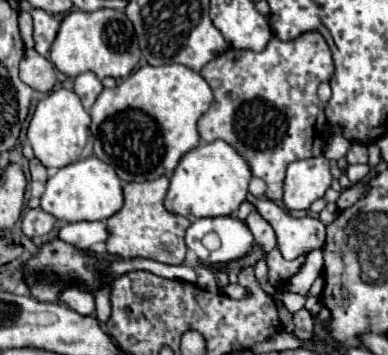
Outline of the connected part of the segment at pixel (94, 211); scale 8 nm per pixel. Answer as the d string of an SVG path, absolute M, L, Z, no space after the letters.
M97 155L69 163L47 179L47 189L41 197L41 207L55 219L65 223L75 221L105 221L123 207L123 187L115 169Z

